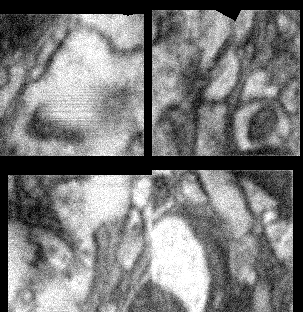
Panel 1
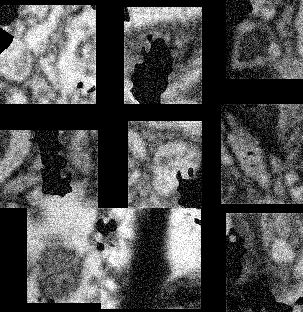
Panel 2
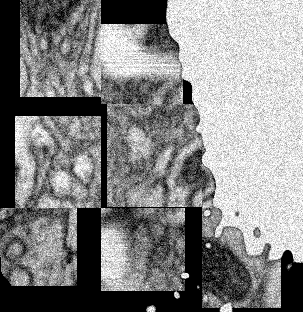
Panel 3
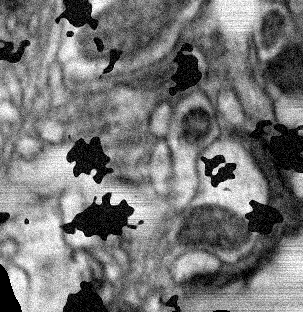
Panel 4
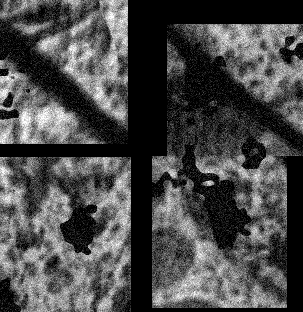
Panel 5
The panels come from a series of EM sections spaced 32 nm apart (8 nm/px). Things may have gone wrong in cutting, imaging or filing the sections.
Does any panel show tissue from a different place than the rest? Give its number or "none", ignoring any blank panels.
5

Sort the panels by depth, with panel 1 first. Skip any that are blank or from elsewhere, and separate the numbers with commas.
1, 2, 4, 3

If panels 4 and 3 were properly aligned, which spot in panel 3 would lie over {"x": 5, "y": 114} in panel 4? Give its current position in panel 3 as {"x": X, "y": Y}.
{"x": 39, "y": 137}

